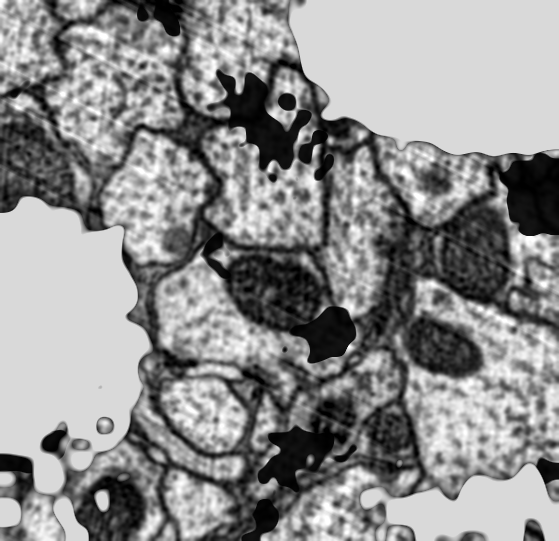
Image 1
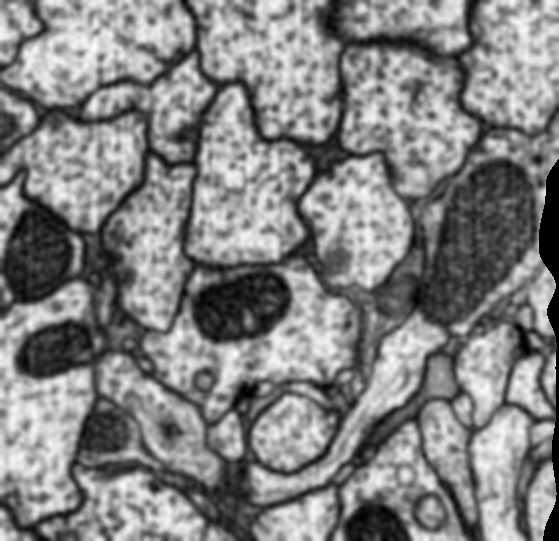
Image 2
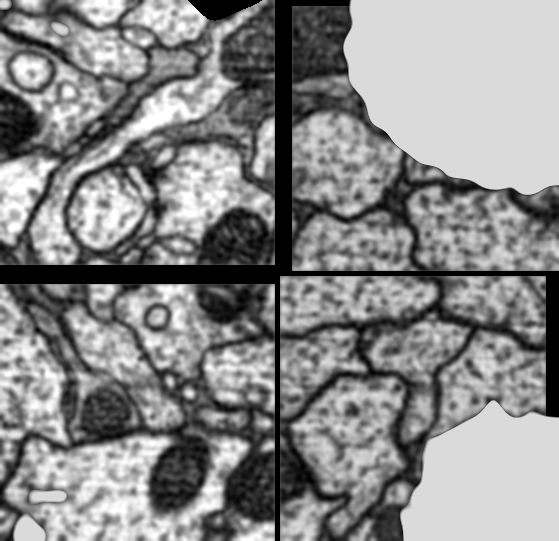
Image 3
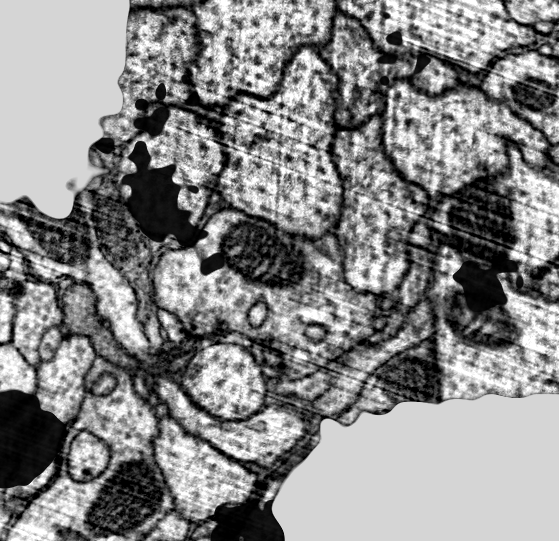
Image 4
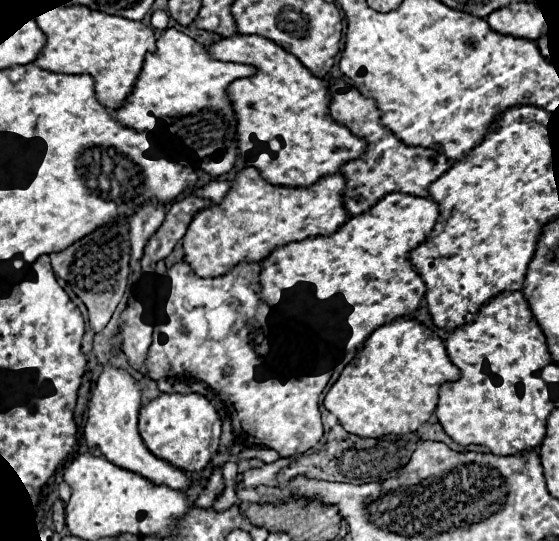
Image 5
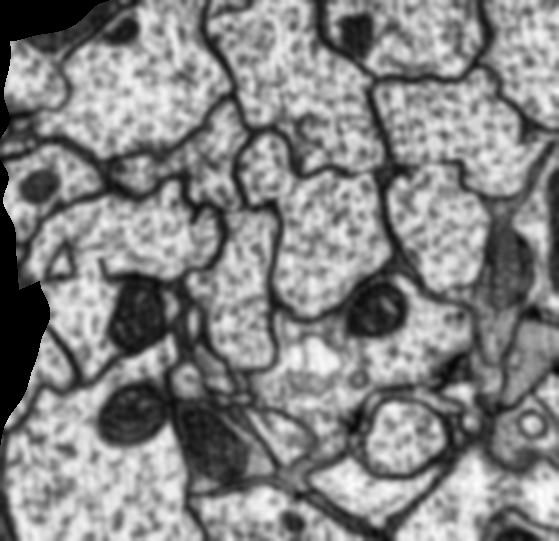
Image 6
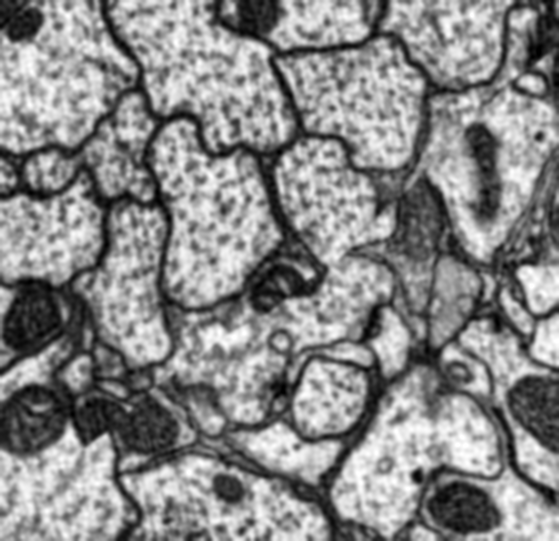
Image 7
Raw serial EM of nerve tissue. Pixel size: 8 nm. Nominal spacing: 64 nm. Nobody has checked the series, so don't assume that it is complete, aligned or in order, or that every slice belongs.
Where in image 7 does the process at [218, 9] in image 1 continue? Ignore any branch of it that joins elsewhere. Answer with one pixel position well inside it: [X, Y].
[192, 64]

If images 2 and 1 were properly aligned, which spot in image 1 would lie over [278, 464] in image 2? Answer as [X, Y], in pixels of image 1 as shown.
[219, 446]

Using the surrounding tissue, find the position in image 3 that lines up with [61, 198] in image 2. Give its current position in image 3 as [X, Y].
[324, 455]

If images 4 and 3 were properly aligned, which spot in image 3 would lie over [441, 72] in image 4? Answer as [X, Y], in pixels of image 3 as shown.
[409, 436]

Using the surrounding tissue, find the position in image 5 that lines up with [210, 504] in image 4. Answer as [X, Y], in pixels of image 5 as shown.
[78, 503]

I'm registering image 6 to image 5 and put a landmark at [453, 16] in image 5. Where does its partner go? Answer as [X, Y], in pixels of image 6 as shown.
[100, 36]

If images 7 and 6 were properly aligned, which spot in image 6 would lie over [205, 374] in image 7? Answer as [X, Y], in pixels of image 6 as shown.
[279, 405]

